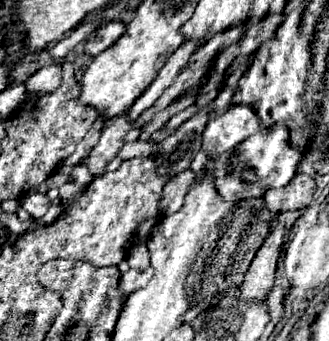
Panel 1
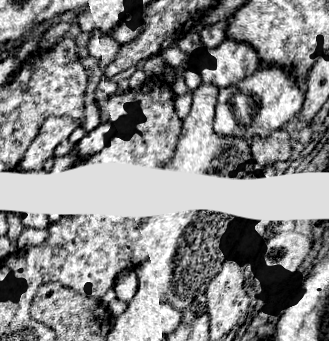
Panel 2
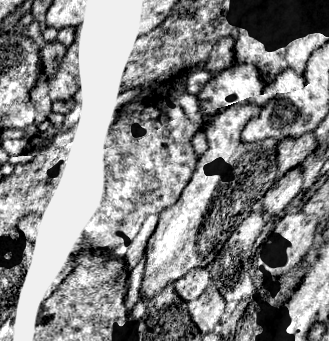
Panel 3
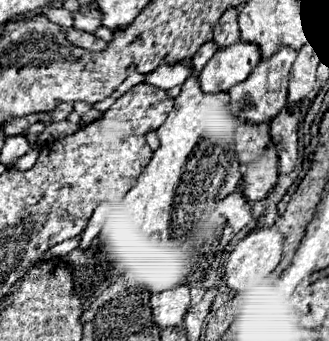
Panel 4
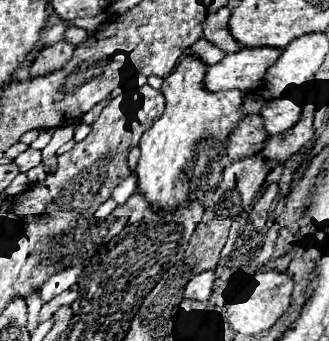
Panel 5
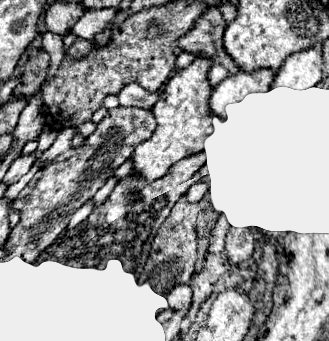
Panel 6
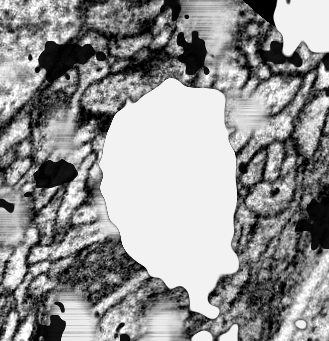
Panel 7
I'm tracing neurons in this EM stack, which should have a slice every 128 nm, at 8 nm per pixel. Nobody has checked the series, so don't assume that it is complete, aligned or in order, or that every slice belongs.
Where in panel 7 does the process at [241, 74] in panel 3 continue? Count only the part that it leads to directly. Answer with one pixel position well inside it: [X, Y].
[270, 98]

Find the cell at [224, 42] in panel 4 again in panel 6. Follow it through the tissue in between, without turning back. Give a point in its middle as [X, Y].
[207, 39]

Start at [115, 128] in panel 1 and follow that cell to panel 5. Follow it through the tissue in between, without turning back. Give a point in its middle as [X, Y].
[54, 57]

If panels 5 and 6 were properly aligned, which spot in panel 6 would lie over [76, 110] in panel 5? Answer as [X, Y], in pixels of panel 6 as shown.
[66, 127]

